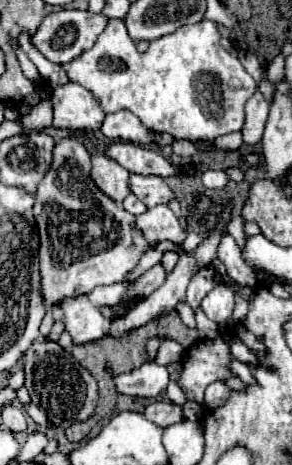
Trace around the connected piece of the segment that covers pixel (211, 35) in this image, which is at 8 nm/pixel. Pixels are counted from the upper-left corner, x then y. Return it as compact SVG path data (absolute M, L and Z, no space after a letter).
M111 19L95 45L63 67L69 81L91 89L91 93L103 101L107 113L129 109L151 131L167 131L175 139L213 141L221 135L241 131L245 121L243 107L255 93L255 79L237 57L225 51L215 25L217 23L209 19L183 25L151 41L149 49L139 53L127 35L125 23Z

